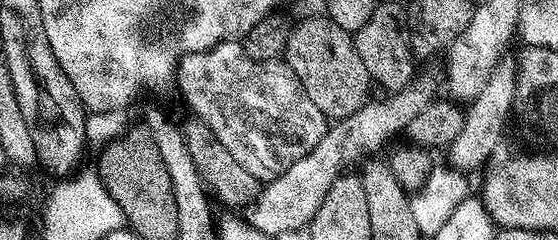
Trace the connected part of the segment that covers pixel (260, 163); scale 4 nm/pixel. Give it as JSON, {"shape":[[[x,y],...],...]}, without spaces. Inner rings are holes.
{"shape":[[[241,41],[221,42],[210,50],[201,50],[195,54],[186,54],[178,59],[178,90],[186,97],[193,113],[215,133],[215,139],[231,153],[232,159],[238,161],[256,179],[269,183],[281,176],[286,169],[295,164],[298,158],[308,156],[328,129],[328,119],[322,114],[312,100],[305,94],[300,80],[284,76],[284,69],[278,72],[278,84],[274,94],[262,96],[260,92],[240,92],[236,90],[236,74],[242,76],[242,66],[250,57],[242,50]]]}

